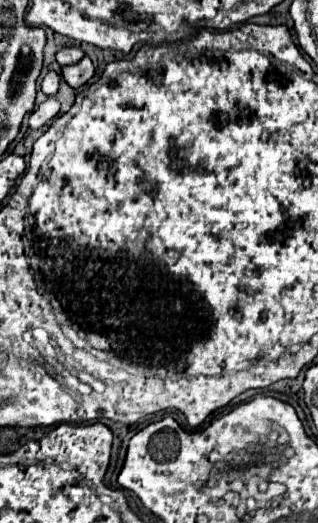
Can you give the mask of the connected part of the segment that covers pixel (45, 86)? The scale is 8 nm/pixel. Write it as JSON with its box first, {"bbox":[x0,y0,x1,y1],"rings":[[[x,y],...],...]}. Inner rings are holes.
{"bbox":[40,72,60,96],"rings":[[[48,72],[48,74],[44,76],[40,88],[42,88],[42,92],[44,92],[46,96],[54,96],[54,94],[58,92],[58,88],[60,88],[60,74],[58,74],[58,72]]]}

